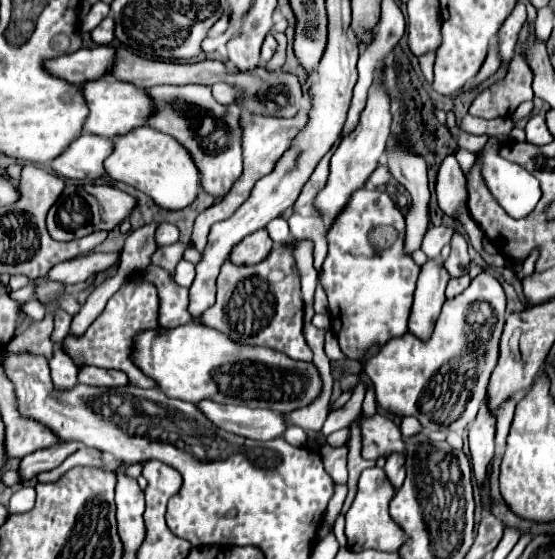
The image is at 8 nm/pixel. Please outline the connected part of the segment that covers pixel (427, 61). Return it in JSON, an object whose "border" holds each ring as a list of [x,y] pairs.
{"border":[[[428,53],[428,55],[420,57],[420,69],[422,69],[428,83],[432,83],[432,77],[434,77],[432,75],[432,65],[434,65],[434,53]]]}

